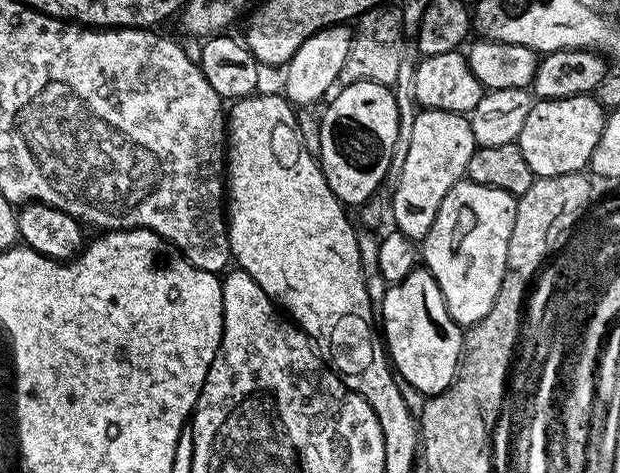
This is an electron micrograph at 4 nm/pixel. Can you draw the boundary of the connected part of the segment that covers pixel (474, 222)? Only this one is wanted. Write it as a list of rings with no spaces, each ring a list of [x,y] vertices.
[[[470,180],[449,188],[445,200],[441,200],[441,208],[437,208],[437,220],[433,220],[433,228],[429,228],[421,240],[421,262],[437,280],[437,288],[441,288],[441,296],[445,296],[445,304],[449,308],[449,316],[460,328],[476,326],[485,312],[493,308],[493,300],[497,300],[497,288],[501,288],[501,280],[508,272],[509,236],[513,233],[516,216],[516,195]]]

